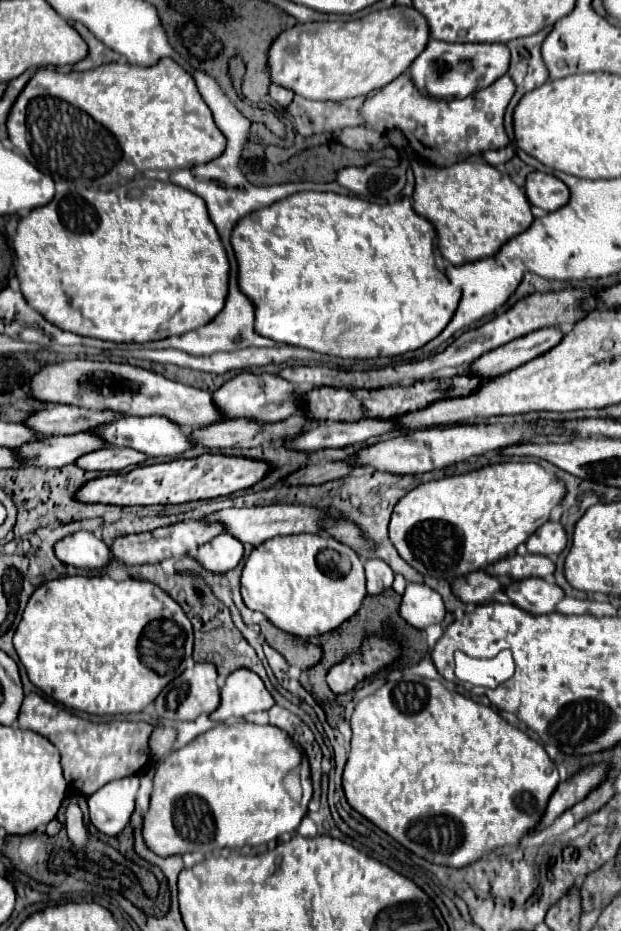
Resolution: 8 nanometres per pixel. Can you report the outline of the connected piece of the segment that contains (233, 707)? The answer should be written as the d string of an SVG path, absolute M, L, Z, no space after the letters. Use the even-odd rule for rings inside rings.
M237 670L221 688L221 706L211 714L211 720L225 722L227 718L243 718L251 712L269 710L275 704L263 680L249 670Z

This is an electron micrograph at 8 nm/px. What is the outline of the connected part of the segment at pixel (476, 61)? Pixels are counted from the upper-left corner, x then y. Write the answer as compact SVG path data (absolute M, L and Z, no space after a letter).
M431 40L425 52L411 64L409 74L419 92L429 98L465 98L493 84L509 70L509 48L505 44L445 44Z

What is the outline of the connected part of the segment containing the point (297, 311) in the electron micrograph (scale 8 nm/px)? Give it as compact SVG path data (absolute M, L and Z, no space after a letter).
M297 192L285 200L279 200L271 204L269 208L251 212L249 216L241 218L237 222L237 228L233 230L231 244L237 256L239 264L239 288L245 292L247 298L253 300L257 308L257 332L265 338L271 338L275 342L285 342L291 346L309 348L321 354L329 356L341 356L341 358L377 358L377 356L397 356L405 354L409 350L417 350L425 346L429 340L437 338L449 320L453 318L457 304L461 300L461 288L451 286L449 278L435 266L433 256L433 240L435 240L435 228L429 220L419 216L413 206L409 204L409 198L403 198L393 204L375 204L369 200L361 200L357 196L345 196L335 192Z

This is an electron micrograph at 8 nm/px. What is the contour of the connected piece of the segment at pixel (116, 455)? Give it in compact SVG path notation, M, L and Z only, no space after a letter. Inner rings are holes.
M105 448L97 452L89 452L87 456L81 456L75 464L79 464L85 470L95 470L95 472L121 472L127 466L137 466L145 462L149 456L135 452L133 448Z

